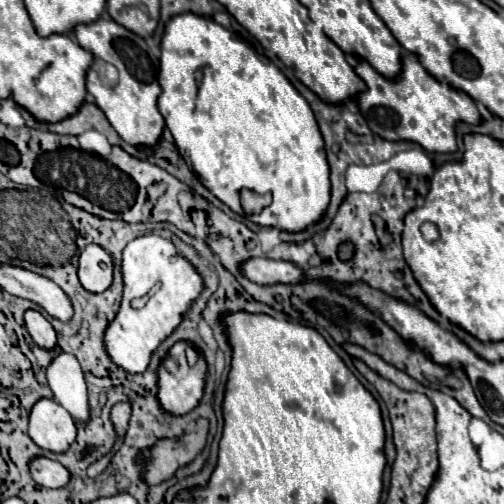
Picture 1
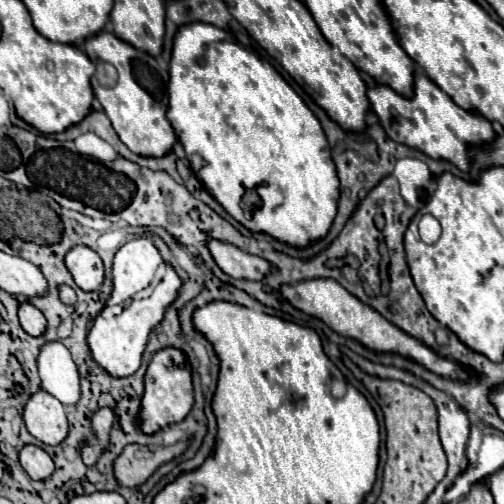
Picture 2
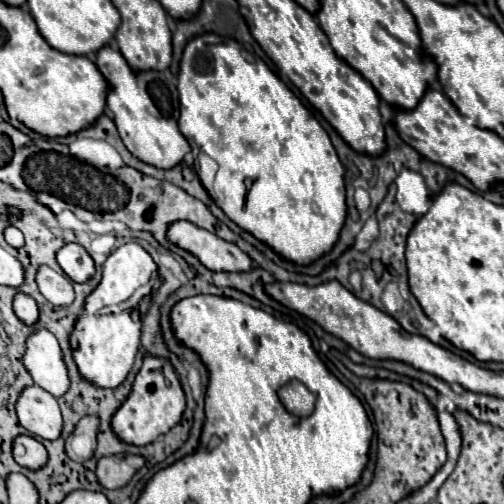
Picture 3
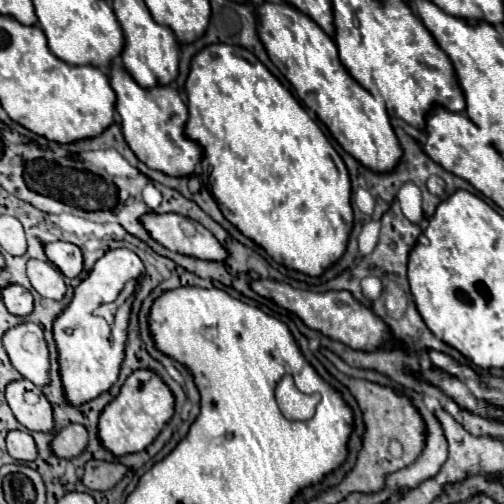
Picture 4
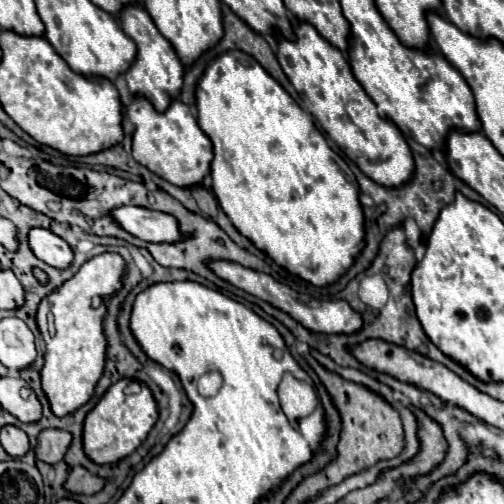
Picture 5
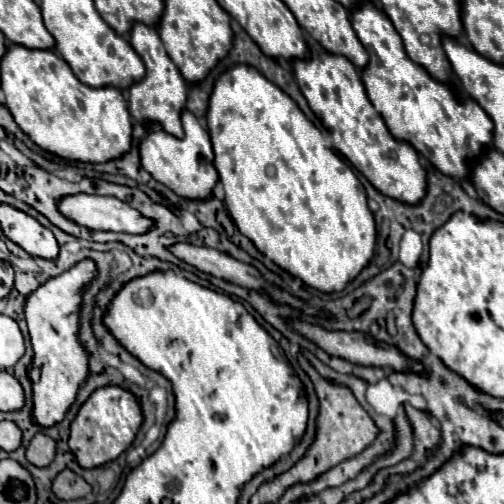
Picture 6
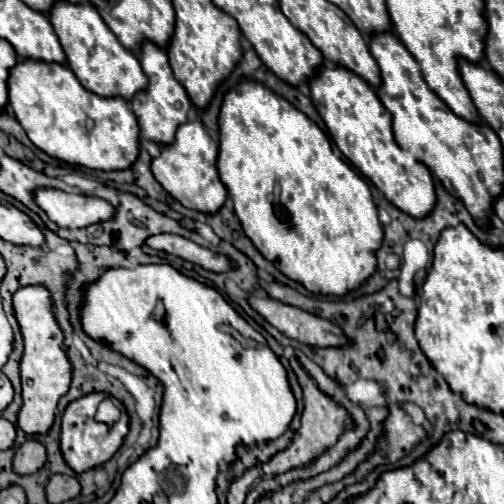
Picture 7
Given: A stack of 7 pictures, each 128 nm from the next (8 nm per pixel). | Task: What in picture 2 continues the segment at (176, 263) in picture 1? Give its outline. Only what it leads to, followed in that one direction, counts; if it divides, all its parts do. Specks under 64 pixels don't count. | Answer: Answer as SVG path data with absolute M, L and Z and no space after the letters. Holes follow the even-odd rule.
M136 238L124 244L112 262L112 296L106 304L122 304L146 288L162 262L160 252L150 238ZM172 288L172 294L152 294L150 300L138 300L138 302L130 304L116 318L104 320L104 318L96 316L94 324L88 332L88 338L86 338L94 362L100 368L104 368L110 376L116 376L116 378L124 378L124 376L134 374L140 366L140 358L142 358L144 348L148 344L150 330L164 318L164 310L170 306L170 302L174 298L176 298L176 294Z

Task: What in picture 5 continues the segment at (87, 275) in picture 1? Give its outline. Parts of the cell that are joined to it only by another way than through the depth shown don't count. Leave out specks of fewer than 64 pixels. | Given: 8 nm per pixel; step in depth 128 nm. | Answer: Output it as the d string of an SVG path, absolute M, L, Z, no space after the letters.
M30 228L28 244L36 258L54 268L68 268L72 262L72 248L54 232L46 228Z

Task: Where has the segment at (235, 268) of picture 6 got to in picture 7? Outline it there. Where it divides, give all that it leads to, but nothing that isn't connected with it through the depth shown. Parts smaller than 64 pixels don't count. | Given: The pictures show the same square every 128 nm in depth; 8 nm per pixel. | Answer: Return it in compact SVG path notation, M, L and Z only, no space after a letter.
M178 234L148 236L148 240L144 244L150 246L150 248L156 248L156 250L174 254L178 258L184 258L184 260L188 260L192 264L198 264L198 266L202 266L206 270L212 270L212 272L226 272L228 268L234 266L226 256L216 254L216 252L204 248L204 246L198 246L196 242L192 242L188 238L182 238Z

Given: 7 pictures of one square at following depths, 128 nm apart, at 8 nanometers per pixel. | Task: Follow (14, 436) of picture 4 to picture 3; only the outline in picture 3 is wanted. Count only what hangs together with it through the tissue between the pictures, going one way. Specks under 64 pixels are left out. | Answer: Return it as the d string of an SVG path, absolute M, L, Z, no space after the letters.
M16 436L12 446L12 456L18 464L30 470L38 470L48 462L46 448L34 436Z

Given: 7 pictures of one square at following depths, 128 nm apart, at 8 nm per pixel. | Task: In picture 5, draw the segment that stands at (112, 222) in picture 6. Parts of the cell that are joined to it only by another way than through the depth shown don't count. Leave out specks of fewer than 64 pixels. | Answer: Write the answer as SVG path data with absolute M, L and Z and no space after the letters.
M120 206L112 210L112 220L120 224L132 236L146 242L178 242L182 234L174 216L140 208L140 206Z

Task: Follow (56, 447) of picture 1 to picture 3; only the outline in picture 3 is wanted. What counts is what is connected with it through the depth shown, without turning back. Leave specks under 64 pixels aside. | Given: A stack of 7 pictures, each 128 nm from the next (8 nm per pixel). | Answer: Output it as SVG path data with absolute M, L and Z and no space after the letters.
M28 386L16 400L16 414L20 424L34 436L56 440L62 432L62 414L56 398L40 386Z

